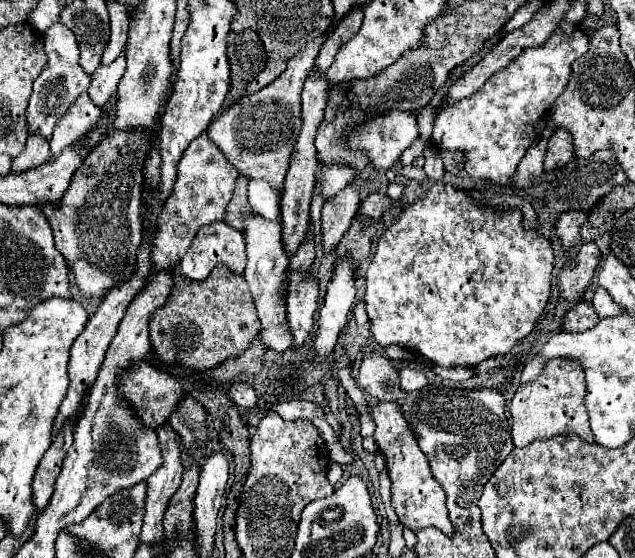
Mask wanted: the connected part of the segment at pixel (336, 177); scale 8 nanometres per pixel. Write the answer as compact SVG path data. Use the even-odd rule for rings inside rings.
M326 166L318 172L318 178L322 182L322 196L324 200L328 200L350 184L350 180L354 178L354 172L344 166Z

